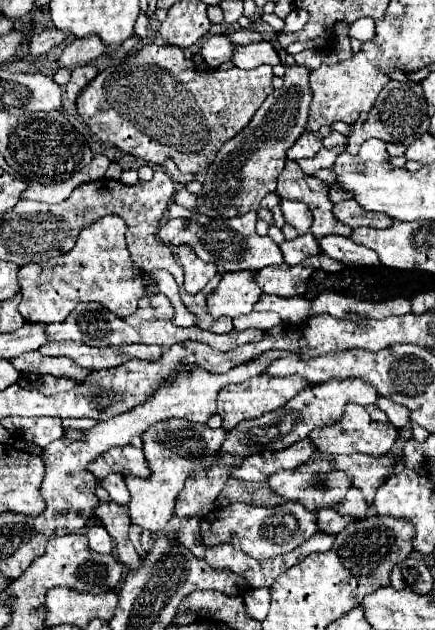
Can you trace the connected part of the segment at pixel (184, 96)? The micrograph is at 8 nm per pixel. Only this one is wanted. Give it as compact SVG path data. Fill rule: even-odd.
M141 45L131 55L121 61L113 61L111 67L101 69L101 73L79 93L77 113L89 125L89 129L109 145L119 147L121 151L141 157L145 163L163 165L167 157L175 159L179 171L199 173L209 167L225 141L235 137L261 107L263 99L273 91L273 71L269 65L261 65L251 71L243 69L209 69L197 73L193 61L185 59L179 47L167 45Z

